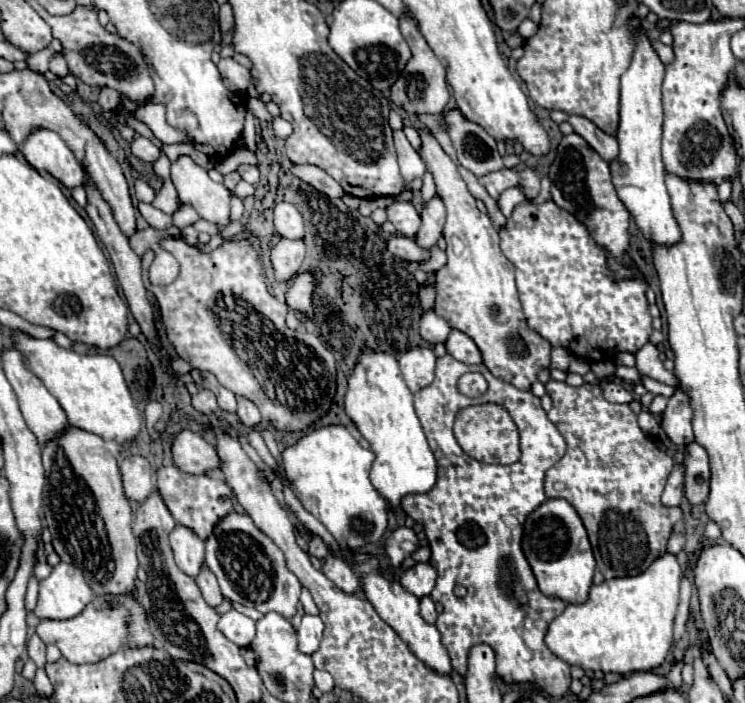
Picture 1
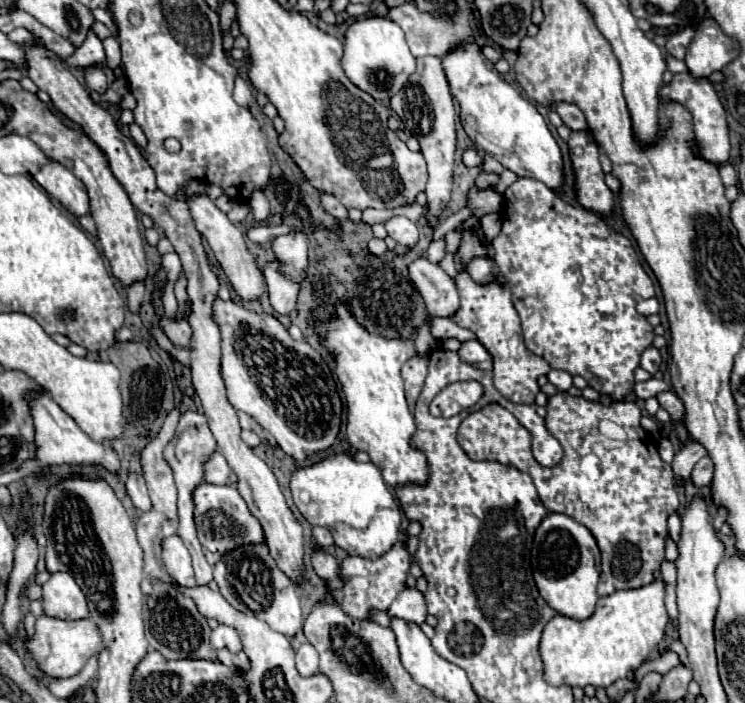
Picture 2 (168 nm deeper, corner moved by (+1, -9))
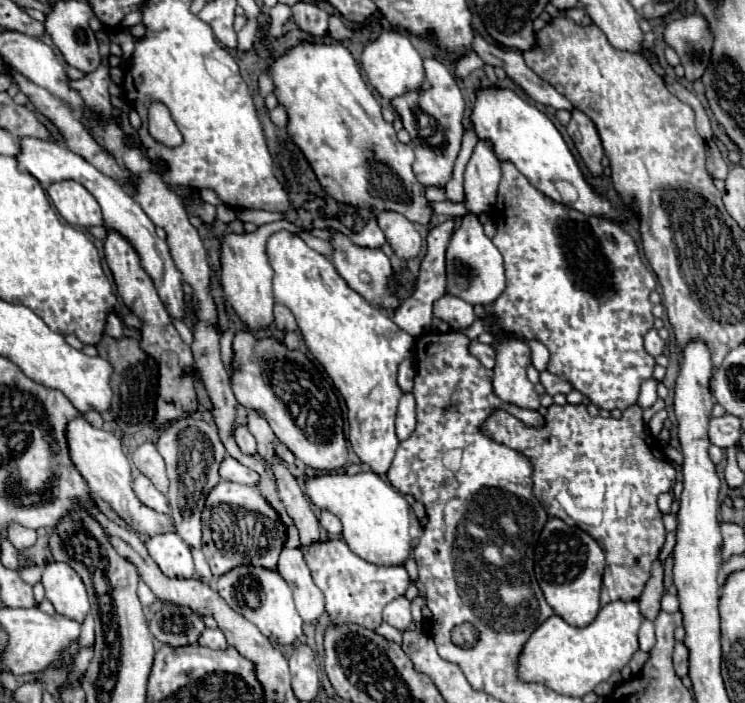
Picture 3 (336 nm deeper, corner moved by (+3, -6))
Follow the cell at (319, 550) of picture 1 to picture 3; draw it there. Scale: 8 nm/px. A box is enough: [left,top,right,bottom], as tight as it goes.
[319,512,341,536]

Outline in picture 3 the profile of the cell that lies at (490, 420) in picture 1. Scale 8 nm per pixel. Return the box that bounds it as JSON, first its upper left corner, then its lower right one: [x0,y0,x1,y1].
[501,404,675,598]

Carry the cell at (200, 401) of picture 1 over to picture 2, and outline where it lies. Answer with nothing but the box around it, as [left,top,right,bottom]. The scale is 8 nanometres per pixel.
[163,411,217,585]

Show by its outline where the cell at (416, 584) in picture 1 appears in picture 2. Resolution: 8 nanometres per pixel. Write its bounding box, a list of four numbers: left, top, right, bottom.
[387,589,427,625]

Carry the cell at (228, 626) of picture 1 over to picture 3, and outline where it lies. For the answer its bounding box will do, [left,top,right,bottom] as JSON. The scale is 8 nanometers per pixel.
[199,628,229,650]

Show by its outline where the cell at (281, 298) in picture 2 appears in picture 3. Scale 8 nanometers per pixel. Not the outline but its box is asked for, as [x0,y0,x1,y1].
[273,304,297,332]

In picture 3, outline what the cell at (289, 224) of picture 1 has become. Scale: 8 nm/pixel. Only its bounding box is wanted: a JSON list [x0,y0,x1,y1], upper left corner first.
[267,230,415,476]

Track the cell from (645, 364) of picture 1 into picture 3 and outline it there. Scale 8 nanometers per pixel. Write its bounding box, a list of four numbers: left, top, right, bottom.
[645,328,665,358]

